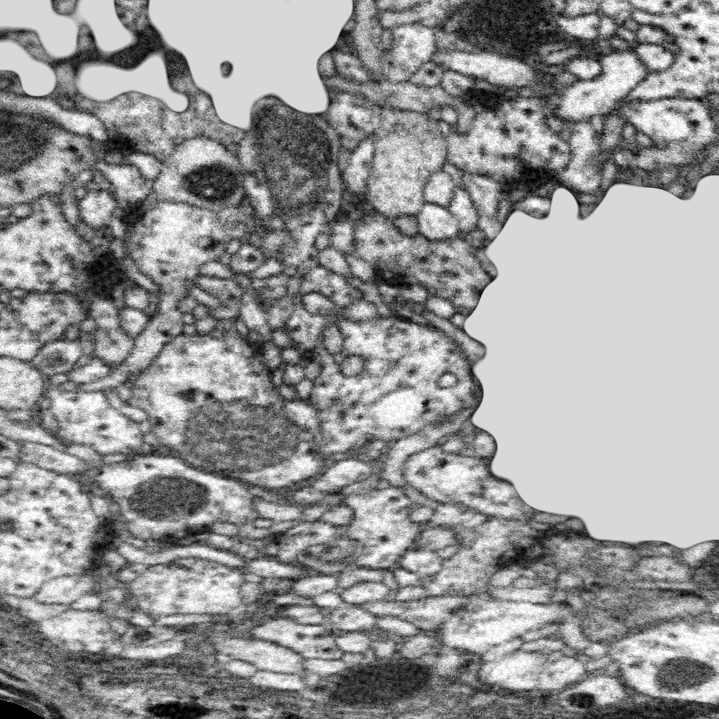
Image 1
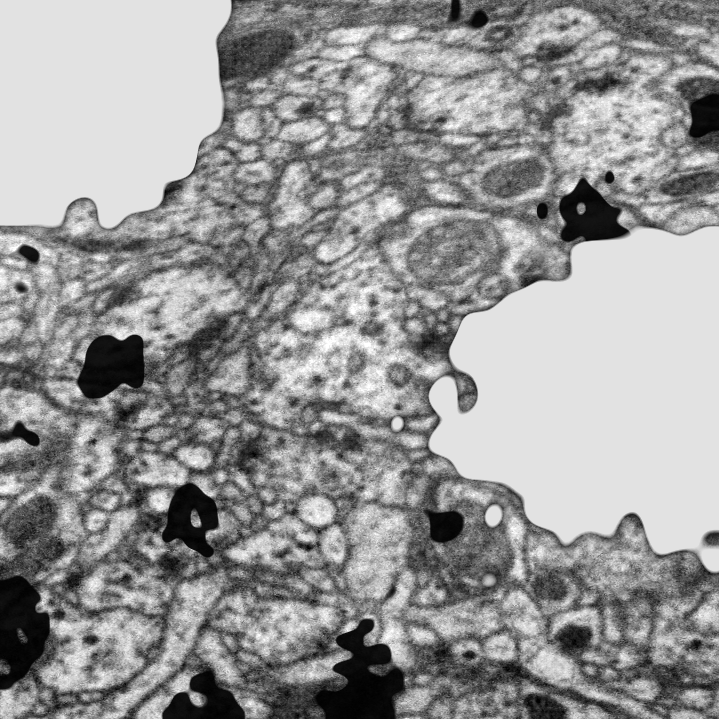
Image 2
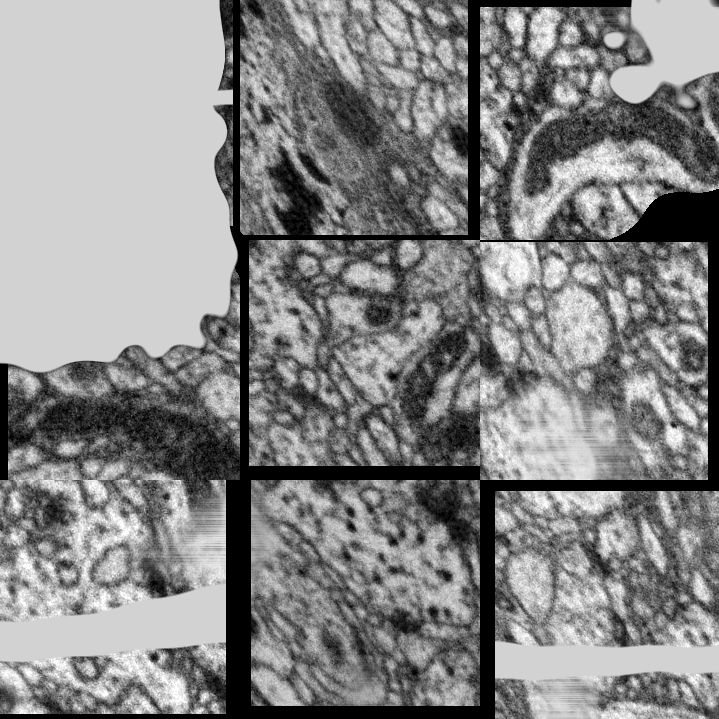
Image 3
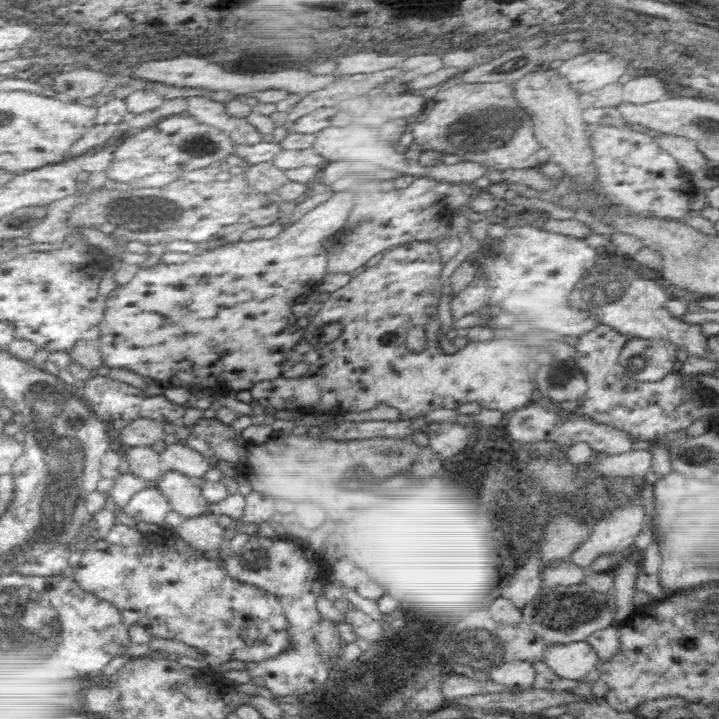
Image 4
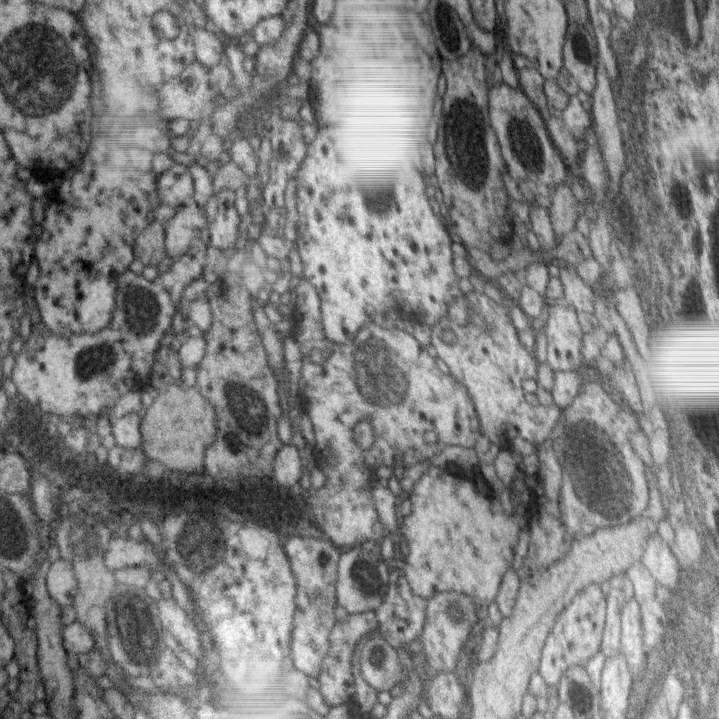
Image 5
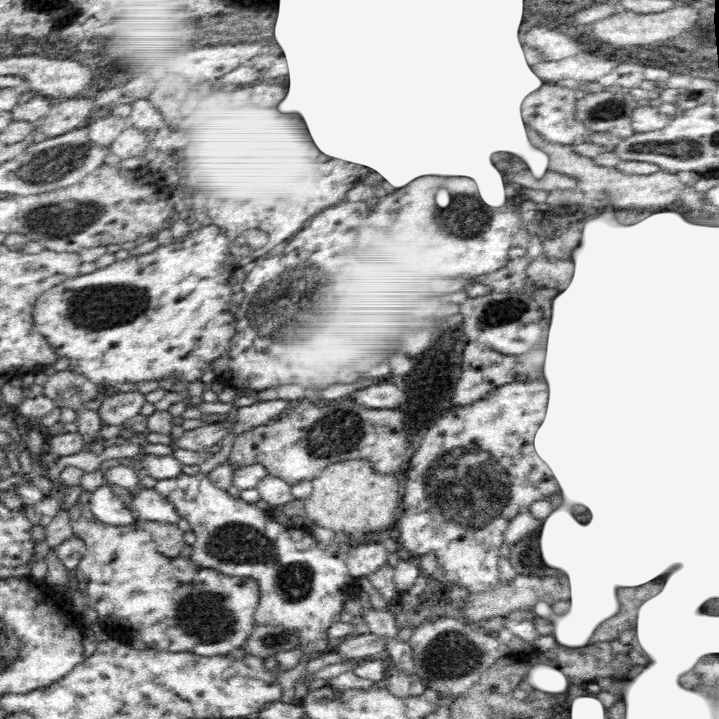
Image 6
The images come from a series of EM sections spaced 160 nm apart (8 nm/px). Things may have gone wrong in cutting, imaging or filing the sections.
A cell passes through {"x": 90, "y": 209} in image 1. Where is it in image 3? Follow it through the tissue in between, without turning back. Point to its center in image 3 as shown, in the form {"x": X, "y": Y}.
{"x": 362, "y": 275}

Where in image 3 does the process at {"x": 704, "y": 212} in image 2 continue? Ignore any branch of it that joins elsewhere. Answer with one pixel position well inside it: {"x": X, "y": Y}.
{"x": 582, "y": 330}

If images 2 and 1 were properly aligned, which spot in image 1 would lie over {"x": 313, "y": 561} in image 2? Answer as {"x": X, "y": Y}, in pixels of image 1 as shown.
{"x": 455, "y": 176}

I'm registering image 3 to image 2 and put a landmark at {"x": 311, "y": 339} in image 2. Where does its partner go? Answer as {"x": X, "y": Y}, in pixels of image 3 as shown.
{"x": 106, "y": 666}

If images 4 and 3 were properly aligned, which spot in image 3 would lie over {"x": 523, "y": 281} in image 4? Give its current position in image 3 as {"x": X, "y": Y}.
{"x": 698, "y": 508}

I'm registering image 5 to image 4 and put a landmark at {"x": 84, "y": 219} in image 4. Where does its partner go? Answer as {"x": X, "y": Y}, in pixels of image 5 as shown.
{"x": 450, "y": 86}

